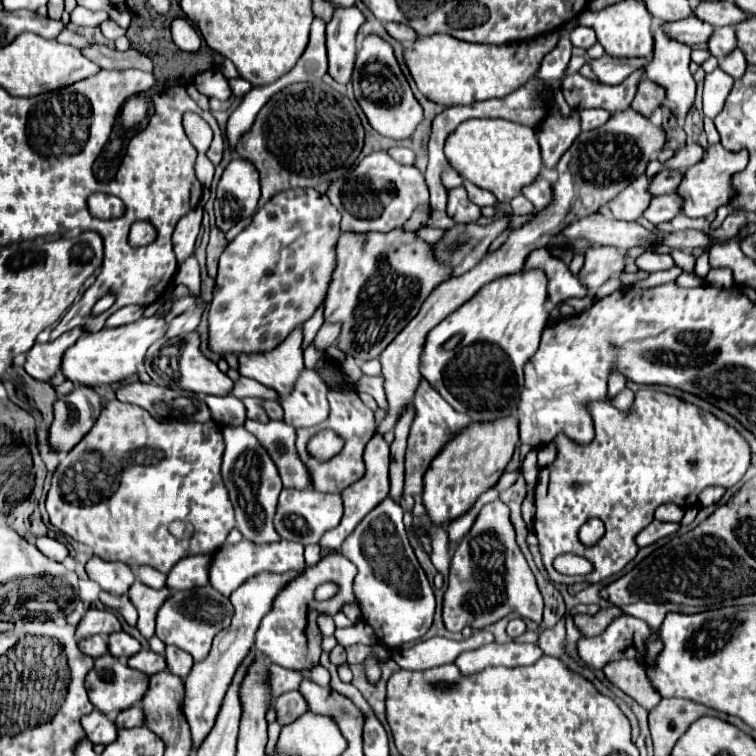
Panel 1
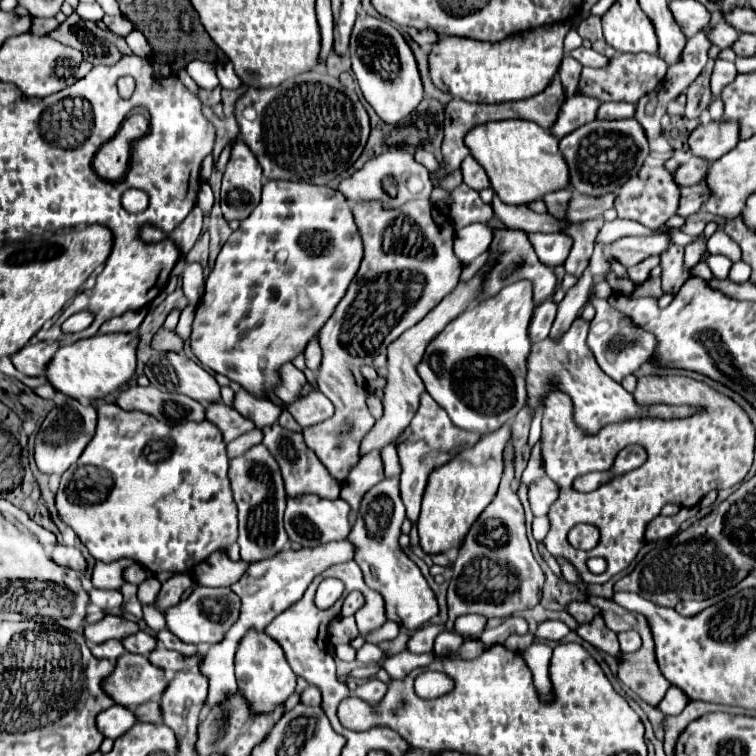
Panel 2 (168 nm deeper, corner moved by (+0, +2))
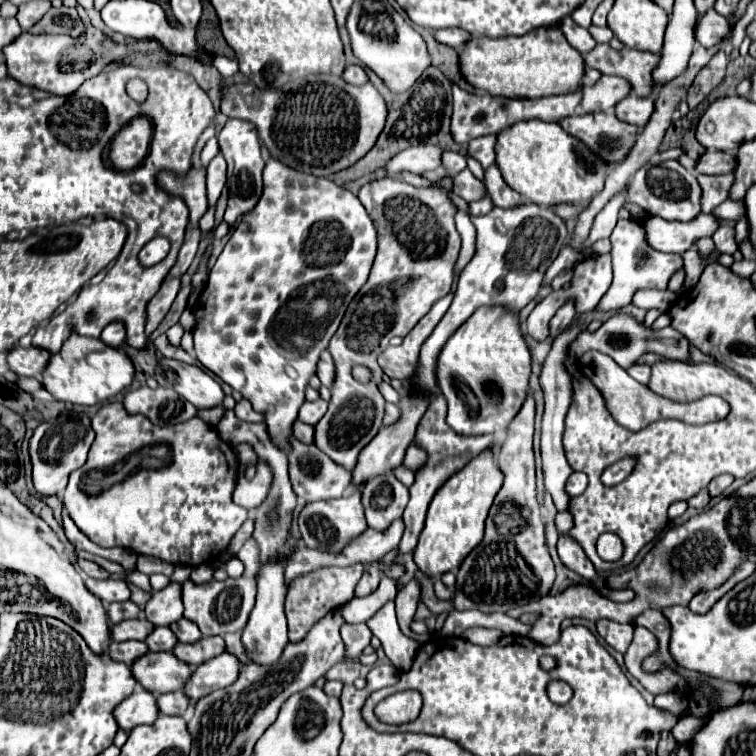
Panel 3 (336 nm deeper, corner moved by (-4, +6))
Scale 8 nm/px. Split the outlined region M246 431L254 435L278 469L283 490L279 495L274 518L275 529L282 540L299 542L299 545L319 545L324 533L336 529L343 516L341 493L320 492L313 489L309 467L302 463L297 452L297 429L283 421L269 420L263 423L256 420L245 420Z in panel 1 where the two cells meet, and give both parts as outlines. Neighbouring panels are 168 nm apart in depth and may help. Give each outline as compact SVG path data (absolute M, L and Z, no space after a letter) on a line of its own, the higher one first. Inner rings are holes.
M249 419L245 420L243 427L258 439L274 461L283 488L313 489L309 467L302 463L297 452L297 429L283 421L263 423Z
M283 488L279 495L274 518L275 529L282 540L299 542L299 545L319 545L324 533L336 529L343 516L341 493L320 492L315 489L295 490Z

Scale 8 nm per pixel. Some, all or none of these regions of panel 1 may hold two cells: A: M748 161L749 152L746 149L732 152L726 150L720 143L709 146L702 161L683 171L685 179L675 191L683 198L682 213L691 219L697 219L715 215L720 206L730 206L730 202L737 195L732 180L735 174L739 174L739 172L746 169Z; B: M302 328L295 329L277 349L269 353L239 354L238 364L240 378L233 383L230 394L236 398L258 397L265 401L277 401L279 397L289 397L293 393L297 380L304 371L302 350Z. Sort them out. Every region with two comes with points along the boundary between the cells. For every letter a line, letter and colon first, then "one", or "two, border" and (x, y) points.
A: one
B: two, border (240, 375), (259, 381), (279, 396)

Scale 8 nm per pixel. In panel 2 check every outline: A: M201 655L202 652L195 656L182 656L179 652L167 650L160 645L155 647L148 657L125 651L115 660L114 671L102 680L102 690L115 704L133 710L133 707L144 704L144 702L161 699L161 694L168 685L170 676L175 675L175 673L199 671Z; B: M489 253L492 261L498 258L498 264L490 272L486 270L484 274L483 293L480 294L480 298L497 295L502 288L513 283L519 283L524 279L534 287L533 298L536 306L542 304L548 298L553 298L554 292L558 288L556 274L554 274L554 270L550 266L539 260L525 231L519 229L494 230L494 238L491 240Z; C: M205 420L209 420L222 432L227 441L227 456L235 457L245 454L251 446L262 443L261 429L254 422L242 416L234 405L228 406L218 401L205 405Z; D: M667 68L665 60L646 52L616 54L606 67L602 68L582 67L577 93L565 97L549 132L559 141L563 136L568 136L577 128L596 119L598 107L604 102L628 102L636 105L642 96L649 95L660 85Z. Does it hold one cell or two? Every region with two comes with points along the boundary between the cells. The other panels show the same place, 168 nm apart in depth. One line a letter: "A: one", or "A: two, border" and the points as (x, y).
A: two, border (147, 657), (151, 663), (157, 665), (169, 676)
B: one
C: two, border (255, 427), (242, 432), (228, 442)
D: two, border (577, 93), (593, 96), (600, 103)

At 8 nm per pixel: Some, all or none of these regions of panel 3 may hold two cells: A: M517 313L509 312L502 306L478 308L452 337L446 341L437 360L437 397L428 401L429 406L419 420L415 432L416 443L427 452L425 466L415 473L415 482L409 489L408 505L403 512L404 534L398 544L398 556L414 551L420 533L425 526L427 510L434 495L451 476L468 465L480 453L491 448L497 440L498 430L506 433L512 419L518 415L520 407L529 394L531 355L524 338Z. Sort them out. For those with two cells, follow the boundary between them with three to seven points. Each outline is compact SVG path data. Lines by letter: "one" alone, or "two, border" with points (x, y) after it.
A: two, border (438, 390), (441, 392), (446, 403), (446, 422), (456, 432), (461, 435), (495, 435)

